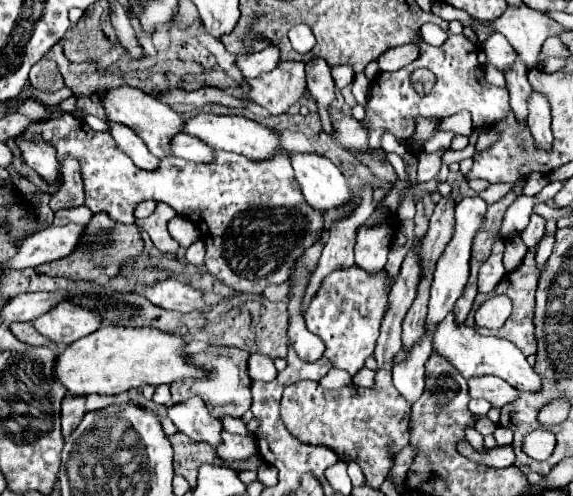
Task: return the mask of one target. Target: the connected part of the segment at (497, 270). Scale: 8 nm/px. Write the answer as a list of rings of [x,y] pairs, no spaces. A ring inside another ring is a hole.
[[[497,238],[493,242],[493,250],[491,250],[491,256],[487,258],[487,262],[481,266],[479,270],[479,278],[477,278],[477,288],[479,292],[485,292],[489,294],[499,282],[501,278],[505,276],[505,268],[503,268],[503,250],[505,250],[505,240]]]

